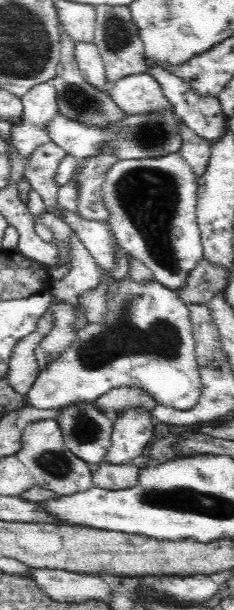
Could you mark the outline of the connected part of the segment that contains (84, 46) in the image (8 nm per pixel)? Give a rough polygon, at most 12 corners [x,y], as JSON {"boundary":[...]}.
{"boundary":[[75,41],[86,82],[108,92],[105,63],[94,42]]}

